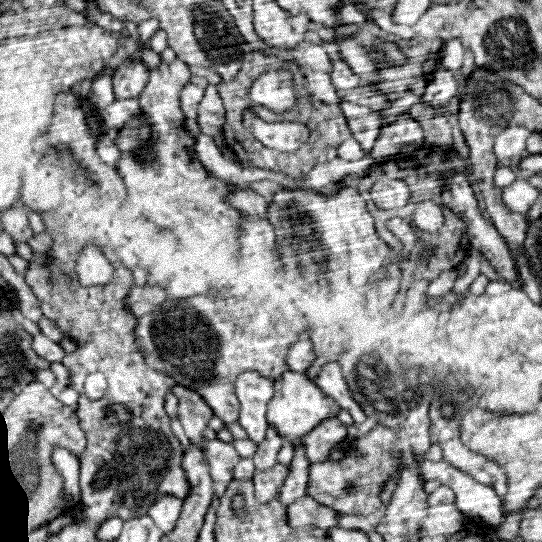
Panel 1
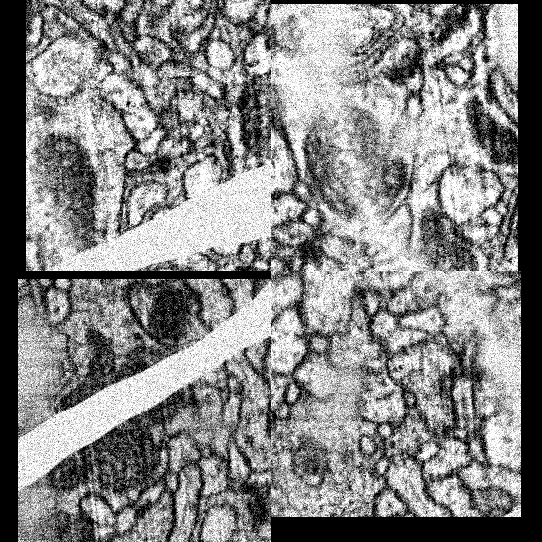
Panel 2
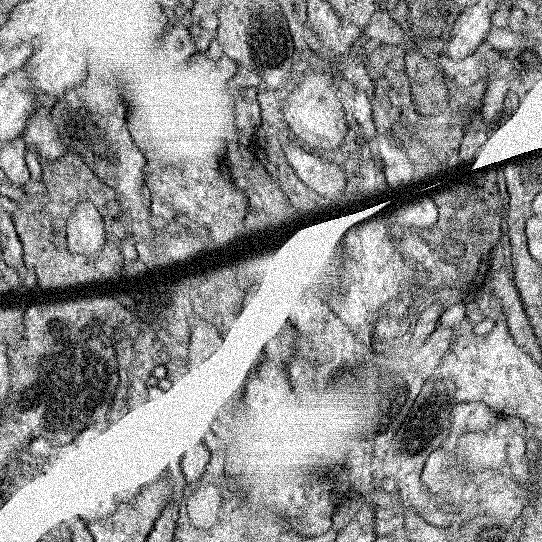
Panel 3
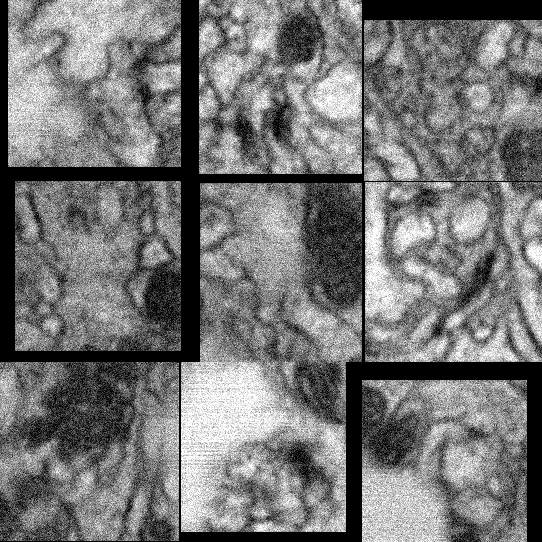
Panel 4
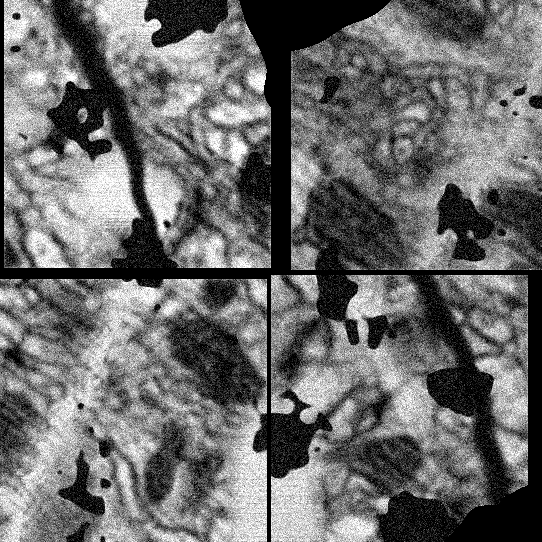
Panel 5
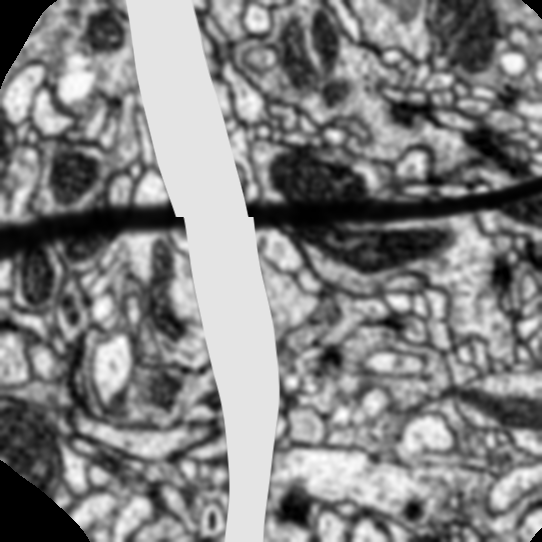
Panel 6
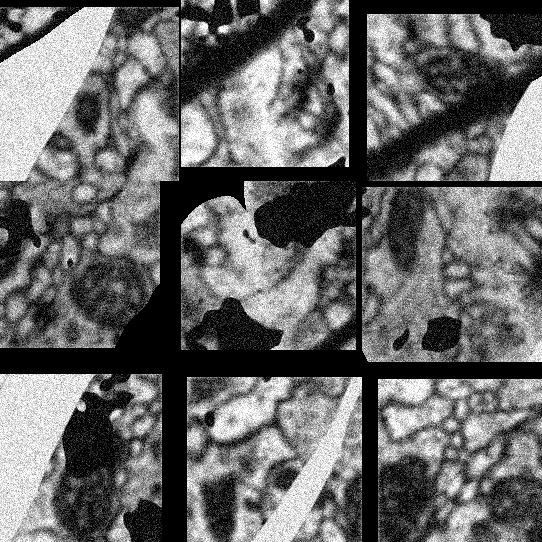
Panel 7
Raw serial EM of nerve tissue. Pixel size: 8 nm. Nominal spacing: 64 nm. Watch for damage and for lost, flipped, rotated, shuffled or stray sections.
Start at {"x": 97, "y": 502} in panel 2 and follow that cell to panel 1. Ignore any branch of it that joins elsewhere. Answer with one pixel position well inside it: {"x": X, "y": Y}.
{"x": 111, "y": 529}

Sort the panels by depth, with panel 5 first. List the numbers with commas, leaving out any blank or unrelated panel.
5, 6, 7, 1, 3, 4, 2

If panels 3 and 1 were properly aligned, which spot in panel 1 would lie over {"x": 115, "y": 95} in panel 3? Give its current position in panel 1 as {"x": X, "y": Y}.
{"x": 82, "y": 129}

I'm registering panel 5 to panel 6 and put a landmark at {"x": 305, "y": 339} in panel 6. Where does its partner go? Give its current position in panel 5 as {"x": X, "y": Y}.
{"x": 67, "y": 165}

